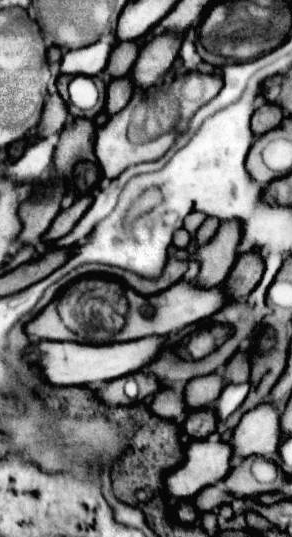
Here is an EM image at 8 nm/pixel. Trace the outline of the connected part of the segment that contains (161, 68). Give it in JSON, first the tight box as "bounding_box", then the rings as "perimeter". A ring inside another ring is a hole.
{"bounding_box":[132,32,184,88],"perimeter":[[[162,32],[160,36],[154,36],[146,46],[142,46],[136,64],[132,68],[132,82],[140,88],[150,88],[160,82],[160,78],[170,70],[174,64],[180,46],[182,46],[184,34],[180,32]]]}

